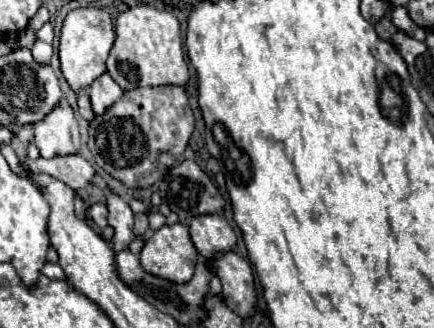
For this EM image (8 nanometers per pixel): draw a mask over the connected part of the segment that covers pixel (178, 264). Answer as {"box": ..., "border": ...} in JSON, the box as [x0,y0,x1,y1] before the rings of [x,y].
{"box":[140,223,198,283],"border":[[[184,223],[164,225],[152,233],[140,253],[140,263],[148,273],[166,277],[174,283],[186,283],[194,275],[198,251]]]}

